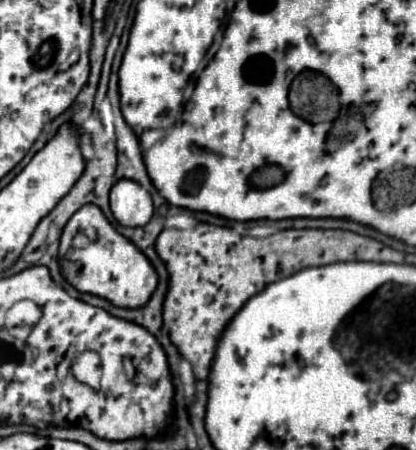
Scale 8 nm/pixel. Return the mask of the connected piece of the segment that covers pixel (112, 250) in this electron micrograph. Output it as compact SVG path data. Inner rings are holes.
M97 205L81 207L65 225L61 235L59 261L63 267L77 267L61 269L67 283L71 283L77 291L99 295L119 307L143 307L143 303L147 303L147 299L151 297L151 291L155 291L157 275L147 257L129 239L125 239L111 227L111 223L105 219L103 211ZM77 233L85 233L91 239L87 249L77 251L71 247L71 241Z

